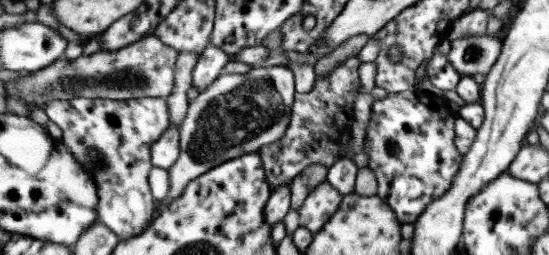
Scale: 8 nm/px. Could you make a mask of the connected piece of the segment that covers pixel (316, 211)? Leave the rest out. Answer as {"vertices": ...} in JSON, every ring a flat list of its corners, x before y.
{"vertices":[[327,182,321,183,304,200,303,207,299,210,299,225,317,234,327,225,342,203,343,200,334,186]]}

